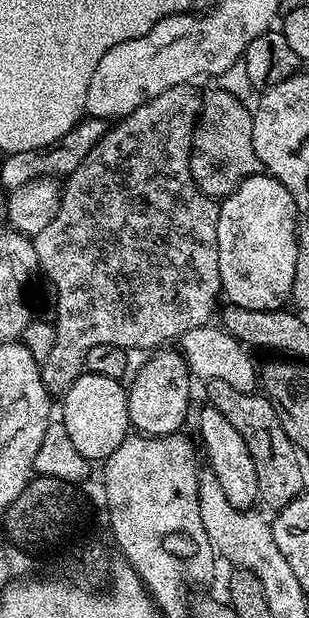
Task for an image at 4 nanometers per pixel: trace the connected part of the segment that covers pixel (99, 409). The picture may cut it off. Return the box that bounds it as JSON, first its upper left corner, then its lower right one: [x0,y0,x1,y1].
[62,372,130,462]

